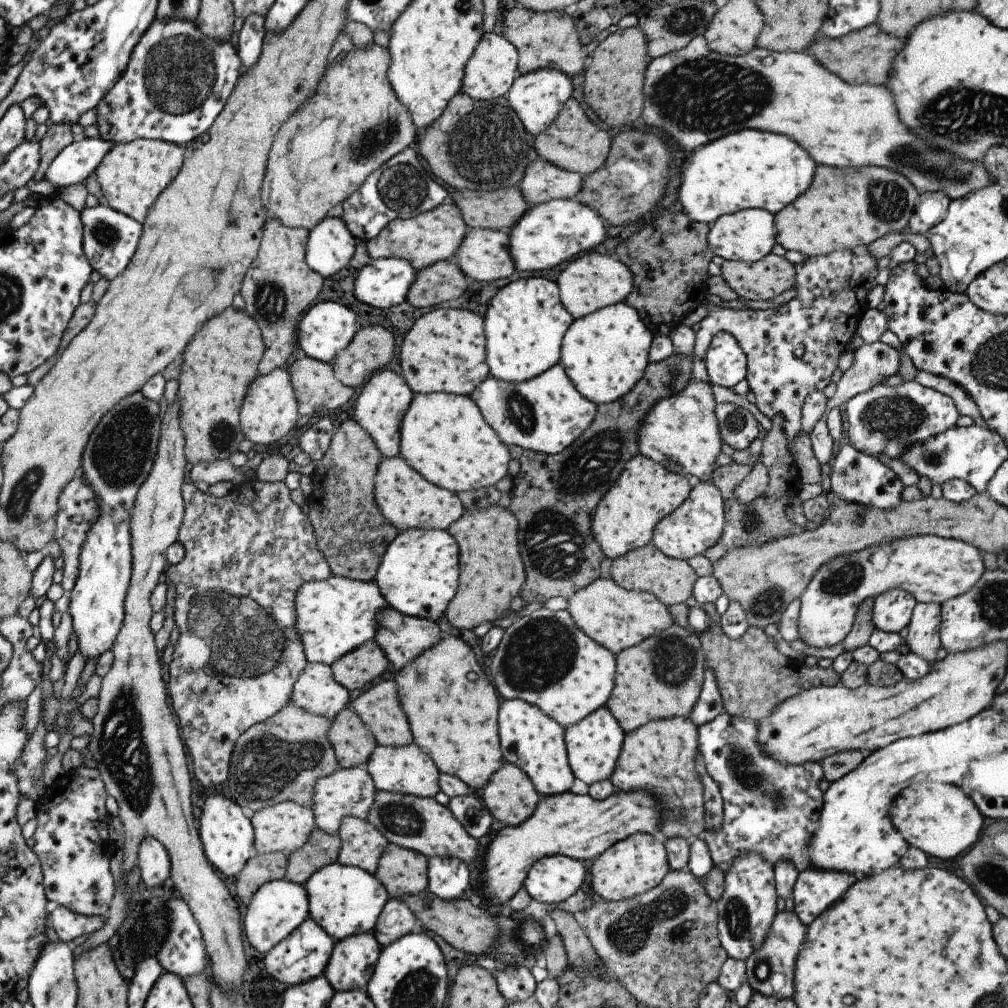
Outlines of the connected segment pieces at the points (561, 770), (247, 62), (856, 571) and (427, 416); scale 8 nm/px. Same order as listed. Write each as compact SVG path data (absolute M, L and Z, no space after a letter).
M504 700L498 706L497 738L505 762L520 768L541 798L569 791L574 776L564 747L564 728L553 722L535 705L523 700Z
M250 14L244 18L241 29L237 34L236 51L241 61L242 75L256 60L262 45L265 16Z
M915 535L899 540L883 541L857 552L836 556L817 568L803 592L798 596L800 600L797 617L798 638L813 648L829 648L847 636L853 626L854 614L861 601L867 598L873 599L889 589L901 589L913 596L917 603L940 605L975 585L983 569L985 568L981 563L978 548L959 539L937 535Z
M415 393L402 416L399 431L399 452L401 457L415 472L427 482L449 492L469 492L489 485L494 485L507 475L509 452L493 429L483 420L477 405L469 395L449 393Z

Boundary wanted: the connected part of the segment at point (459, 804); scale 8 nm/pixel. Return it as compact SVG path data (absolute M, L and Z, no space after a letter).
M475 793L451 797L446 807L466 833L475 840L489 831L493 818Z

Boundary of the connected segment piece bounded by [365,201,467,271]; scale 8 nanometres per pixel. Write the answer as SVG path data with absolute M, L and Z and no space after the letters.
M445 201L415 216L390 220L377 235L365 241L365 246L369 258L373 260L389 257L405 259L418 271L437 261L451 260L466 229L458 208L450 201Z

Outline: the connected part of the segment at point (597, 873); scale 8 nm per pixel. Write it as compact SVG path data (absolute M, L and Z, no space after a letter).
M633 833L612 844L593 859L589 868L591 890L607 901L628 899L657 886L669 870L664 846L651 835Z

